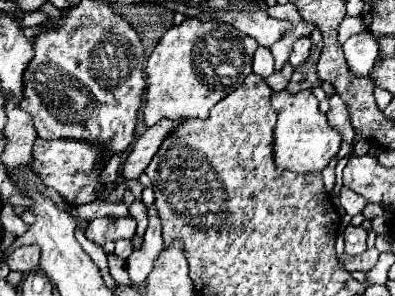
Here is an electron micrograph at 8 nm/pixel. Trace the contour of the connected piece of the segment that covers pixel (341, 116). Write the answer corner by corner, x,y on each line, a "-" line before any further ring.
331,95
329,97
329,113
327,113
327,119
331,123
331,127
335,127
341,135
343,135
343,143
341,143
341,149
339,149
339,159
343,157
349,157
353,153
353,139
355,139
355,131
351,127
351,121
349,121
349,113
347,113
347,107
345,103
339,99
339,95

